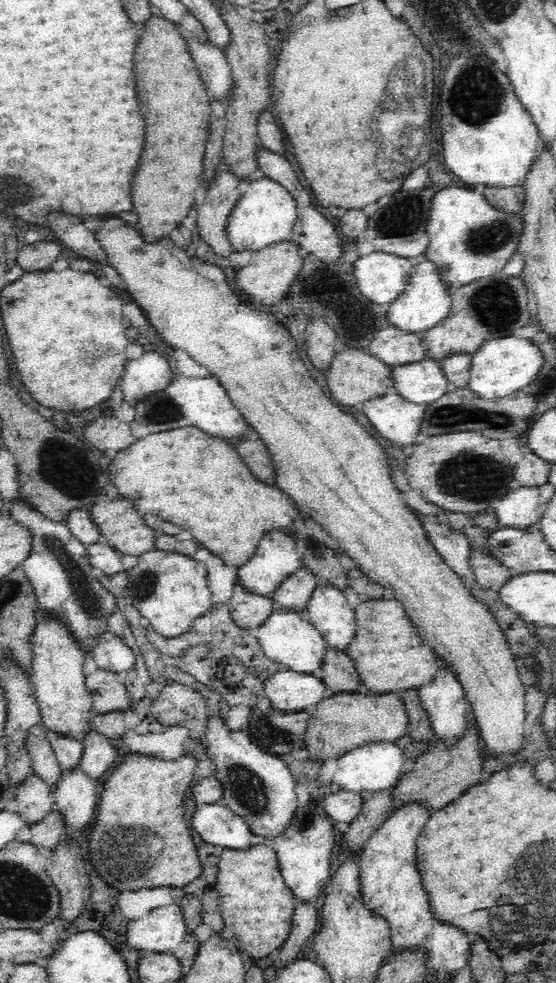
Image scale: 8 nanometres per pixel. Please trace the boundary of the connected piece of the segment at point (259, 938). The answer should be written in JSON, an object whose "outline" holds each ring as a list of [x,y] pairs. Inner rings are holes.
{"outline":[[[254,845],[251,848],[248,848],[248,850],[224,848],[220,855],[220,860],[218,861],[219,872],[217,874],[216,885],[213,886],[213,889],[218,893],[219,899],[222,900],[222,902],[219,902],[219,911],[222,914],[222,918],[224,918],[223,921],[226,922],[226,933],[232,936],[240,952],[248,954],[250,957],[254,958],[254,960],[257,958],[273,957],[276,954],[276,951],[280,949],[280,946],[284,946],[286,938],[288,938],[288,934],[290,934],[290,926],[292,926],[290,920],[292,920],[292,912],[294,912],[294,892],[284,884],[278,866],[279,862],[277,861],[276,852],[272,848],[263,845]]]}

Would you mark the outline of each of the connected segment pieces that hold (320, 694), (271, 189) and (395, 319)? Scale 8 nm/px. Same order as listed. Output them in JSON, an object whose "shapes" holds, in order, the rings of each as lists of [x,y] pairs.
{"shapes":[[[[296,670],[275,672],[266,680],[263,691],[265,696],[271,701],[271,708],[286,712],[313,709],[328,694],[328,690],[321,678],[314,674]]],[[[264,175],[262,180],[248,183],[246,192],[240,195],[235,209],[228,219],[227,237],[239,252],[258,250],[274,242],[290,240],[293,224],[297,219],[297,202],[291,191],[286,190],[274,178]]],[[[425,257],[412,266],[405,289],[396,298],[387,310],[387,320],[400,330],[423,333],[428,328],[433,328],[438,322],[448,316],[451,309],[452,296],[448,293],[447,279],[443,278],[442,267],[439,263]]]]}

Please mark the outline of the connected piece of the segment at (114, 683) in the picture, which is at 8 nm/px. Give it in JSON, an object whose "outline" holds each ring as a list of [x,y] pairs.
{"outline":[[[96,669],[85,678],[86,686],[92,693],[93,714],[105,715],[116,711],[130,710],[131,695],[124,686],[122,674],[109,670]]]}

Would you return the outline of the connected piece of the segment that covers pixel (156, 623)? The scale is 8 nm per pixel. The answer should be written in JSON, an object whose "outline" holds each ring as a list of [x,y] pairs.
{"outline":[[[155,548],[137,558],[137,564],[128,570],[132,604],[142,617],[150,621],[158,634],[181,639],[192,628],[196,618],[204,616],[212,606],[212,591],[208,588],[207,568],[187,555],[164,552]]]}

